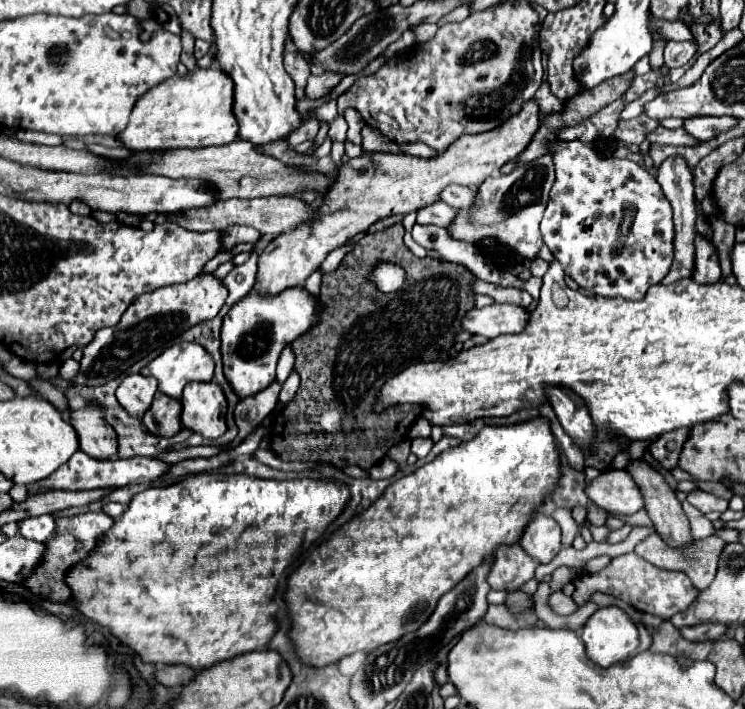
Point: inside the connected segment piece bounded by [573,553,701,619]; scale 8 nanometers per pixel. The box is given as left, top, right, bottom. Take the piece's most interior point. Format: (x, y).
(649, 589)

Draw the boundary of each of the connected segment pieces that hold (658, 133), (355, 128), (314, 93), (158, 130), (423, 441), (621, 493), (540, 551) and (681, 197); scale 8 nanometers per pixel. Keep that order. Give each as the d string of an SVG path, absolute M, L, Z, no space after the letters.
M657 127L653 133L647 135L647 139L651 143L661 143L661 145L697 145L699 141L695 137L691 137L685 129L665 129L665 127Z
M347 109L344 113L344 119L348 124L347 140L354 144L361 145L361 129L364 126L364 121L358 111L354 109Z
M325 71L323 75L309 75L307 87L305 87L305 95L309 99L321 99L325 95L329 95L339 81L343 79L341 73L333 73L333 71Z
M195 67L187 75L169 77L137 101L129 125L119 137L133 151L191 149L237 141L239 123L233 117L233 79L219 67Z
M417 437L413 439L413 445L411 445L411 451L417 455L417 457L425 457L433 447L433 441L429 437Z
M625 469L603 471L587 485L587 495L611 515L633 515L645 507L637 483Z
M537 513L519 545L539 563L549 563L561 549L561 527L553 517Z
M669 157L669 161L665 161L659 171L657 171L657 183L661 185L665 197L669 199L671 207L673 207L673 223L675 223L675 259L673 265L669 269L669 275L663 277L663 283L673 283L677 279L685 279L691 277L693 273L693 265L695 265L695 245L693 239L697 235L695 231L695 219L697 219L697 211L695 211L695 195L693 195L693 173L689 171L689 167L685 167L685 161L681 161L681 157Z

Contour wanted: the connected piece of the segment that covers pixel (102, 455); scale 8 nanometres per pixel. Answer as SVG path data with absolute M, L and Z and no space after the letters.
M85 405L83 409L71 411L71 425L79 435L81 451L99 461L117 459L117 433L105 423L99 407Z

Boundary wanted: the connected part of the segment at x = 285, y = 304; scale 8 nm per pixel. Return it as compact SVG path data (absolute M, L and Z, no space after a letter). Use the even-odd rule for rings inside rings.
M303 287L287 289L273 297L249 293L223 319L221 327L221 355L223 373L239 399L259 393L275 379L275 367L281 349L293 343L295 337L305 333L317 321L317 299Z

